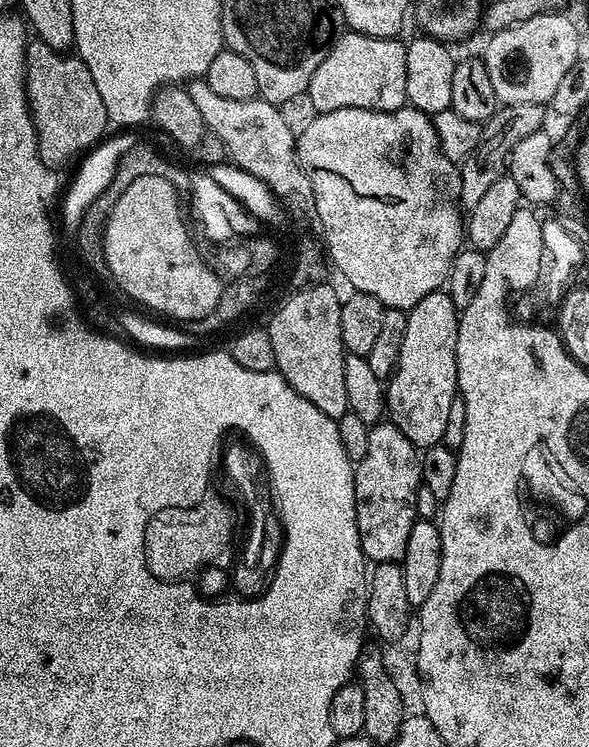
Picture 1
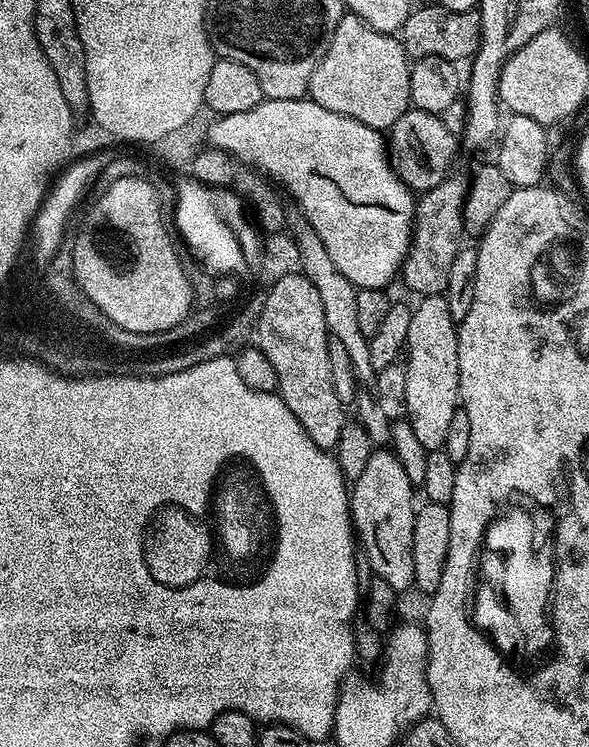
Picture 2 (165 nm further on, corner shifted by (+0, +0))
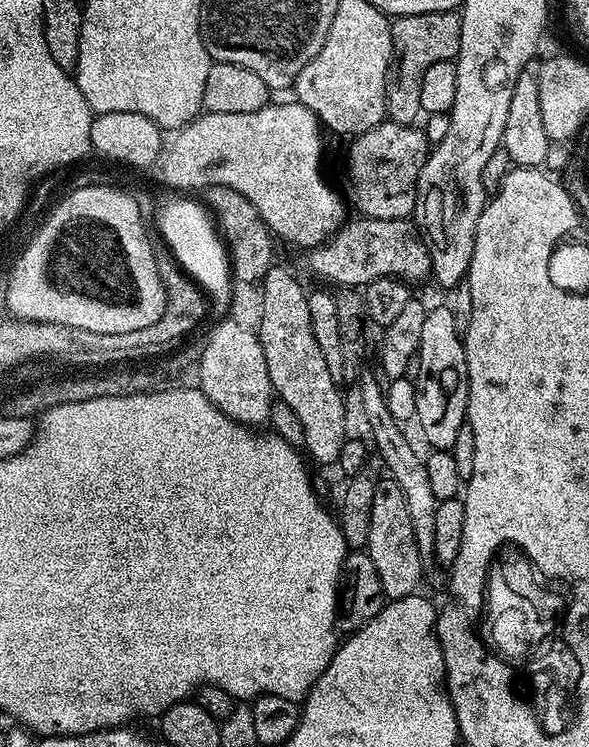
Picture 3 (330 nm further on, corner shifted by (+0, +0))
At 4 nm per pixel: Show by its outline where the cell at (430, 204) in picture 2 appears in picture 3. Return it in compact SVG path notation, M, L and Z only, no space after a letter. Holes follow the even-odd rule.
M355 218L356 220L349 219L338 229L335 234L325 242L320 244L316 248L307 249L306 255L308 256L304 260L304 264L317 276L320 280L325 280L328 284L336 284L335 286L343 286L346 288L359 289L361 286L374 282L378 278L383 276L390 276L393 280L403 280L405 282L413 282L412 280L428 280L432 275L432 259L428 253L428 248L424 244L421 233L418 231L417 225L413 223L411 219L407 220L369 220L367 218Z

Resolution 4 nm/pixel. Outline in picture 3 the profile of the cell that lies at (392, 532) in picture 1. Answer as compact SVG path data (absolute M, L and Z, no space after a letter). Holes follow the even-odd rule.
M380 478L374 490L373 513L370 517L370 532L366 547L374 570L382 581L382 590L388 600L397 600L413 595L420 584L420 575L426 566L420 561L418 542L414 542L414 526L410 526L410 513L406 511L406 498L398 487L398 482L390 478Z

